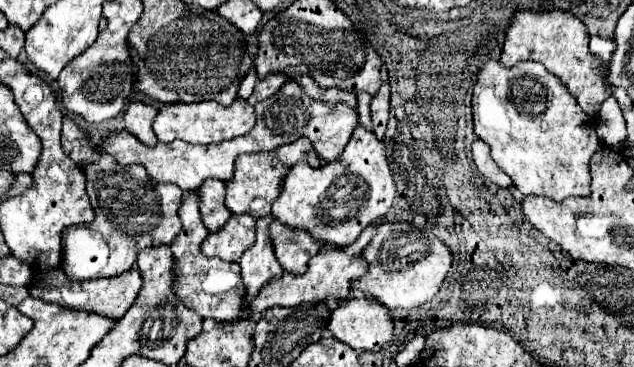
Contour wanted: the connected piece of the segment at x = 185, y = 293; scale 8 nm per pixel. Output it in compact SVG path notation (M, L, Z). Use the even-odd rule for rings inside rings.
M188 192L182 196L182 206L178 210L178 216L182 220L182 230L174 238L170 250L174 254L174 282L172 292L180 302L198 312L202 318L210 318L216 324L230 324L240 318L242 312L242 298L244 298L244 284L240 278L240 266L236 262L224 262L220 258L206 258L200 252L200 244L206 240L208 230L200 222L200 210L198 210L198 194Z

